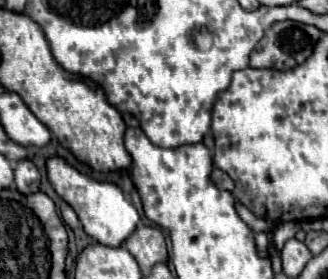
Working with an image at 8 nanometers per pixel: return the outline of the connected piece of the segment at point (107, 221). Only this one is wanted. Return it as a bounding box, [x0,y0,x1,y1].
[46,157,140,245]

